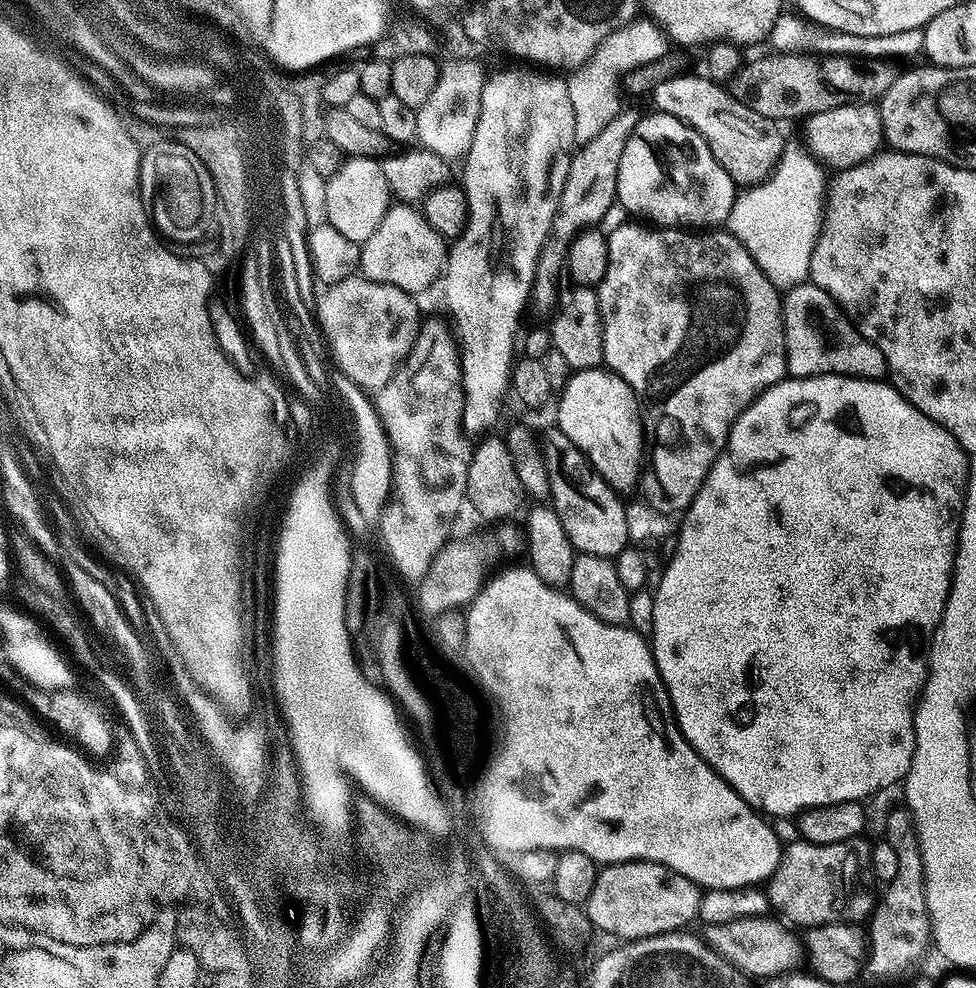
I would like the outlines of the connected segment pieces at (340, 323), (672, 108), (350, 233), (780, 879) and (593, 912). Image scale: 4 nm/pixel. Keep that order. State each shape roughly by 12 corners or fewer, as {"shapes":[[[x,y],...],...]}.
{"shapes":[[[359,274],[327,285],[314,316],[327,347],[362,352],[386,386],[422,315],[413,293]],[[707,75],[657,86],[655,111],[686,122],[737,186],[785,155],[781,125]],[[370,156],[324,184],[326,223],[363,245],[390,207]],[[872,844],[787,845],[766,885],[800,930],[867,921]],[[649,860],[596,873],[593,929],[620,942],[687,929],[701,889]]]}

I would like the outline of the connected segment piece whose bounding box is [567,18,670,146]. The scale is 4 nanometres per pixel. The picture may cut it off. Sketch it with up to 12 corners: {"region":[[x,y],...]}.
{"region":[[637,18],[567,77],[577,145],[620,112],[622,77],[670,41]]}

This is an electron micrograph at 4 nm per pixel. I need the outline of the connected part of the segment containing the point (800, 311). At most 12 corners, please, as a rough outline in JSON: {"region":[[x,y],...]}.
{"region":[[818,285],[782,296],[788,376],[889,375]]}

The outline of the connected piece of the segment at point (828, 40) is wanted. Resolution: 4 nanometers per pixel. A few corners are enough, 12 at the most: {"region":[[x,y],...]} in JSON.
{"region":[[799,14],[774,22],[778,52],[920,56],[919,28],[889,36],[825,30]]}

